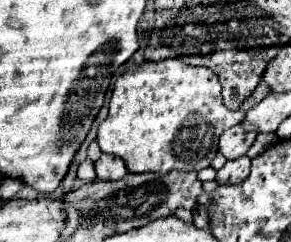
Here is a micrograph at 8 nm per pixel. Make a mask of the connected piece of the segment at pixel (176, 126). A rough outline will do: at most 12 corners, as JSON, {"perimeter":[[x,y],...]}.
{"perimeter":[[141,63],[113,87],[103,153],[129,173],[201,171],[225,109],[217,75]]}

